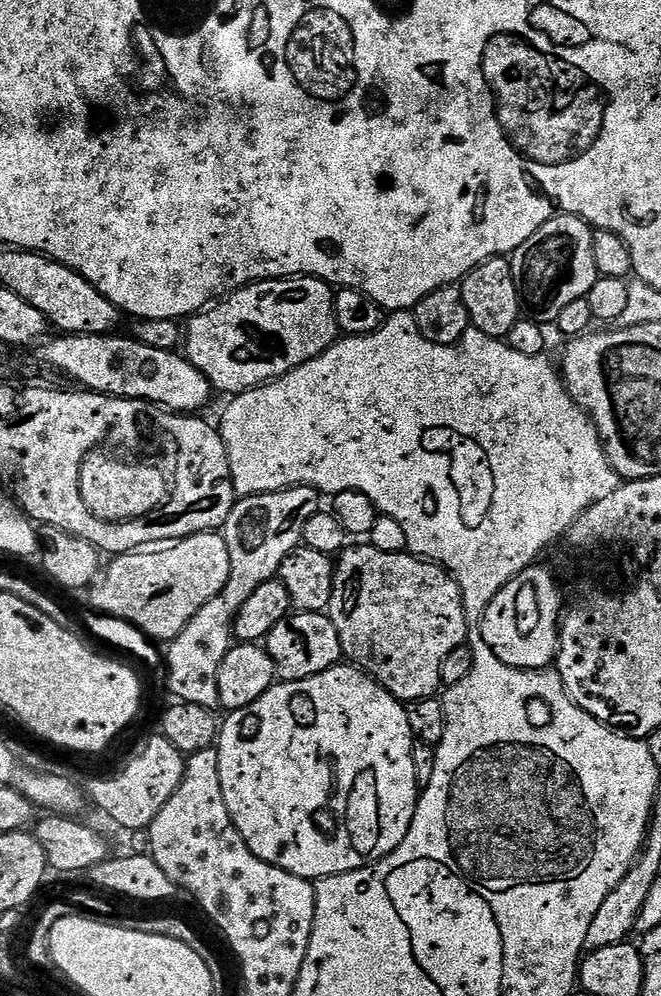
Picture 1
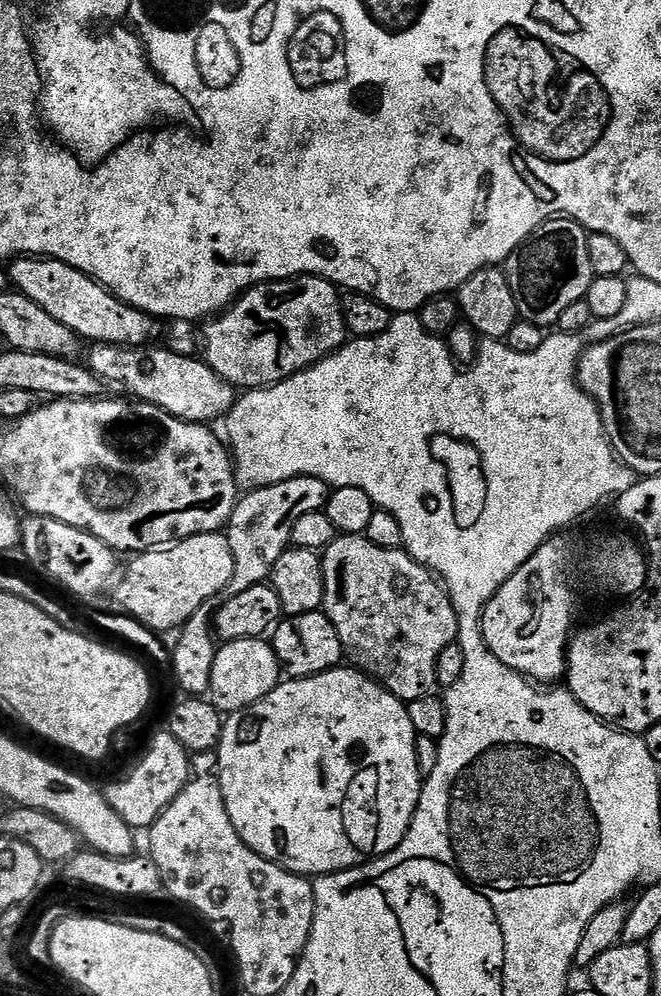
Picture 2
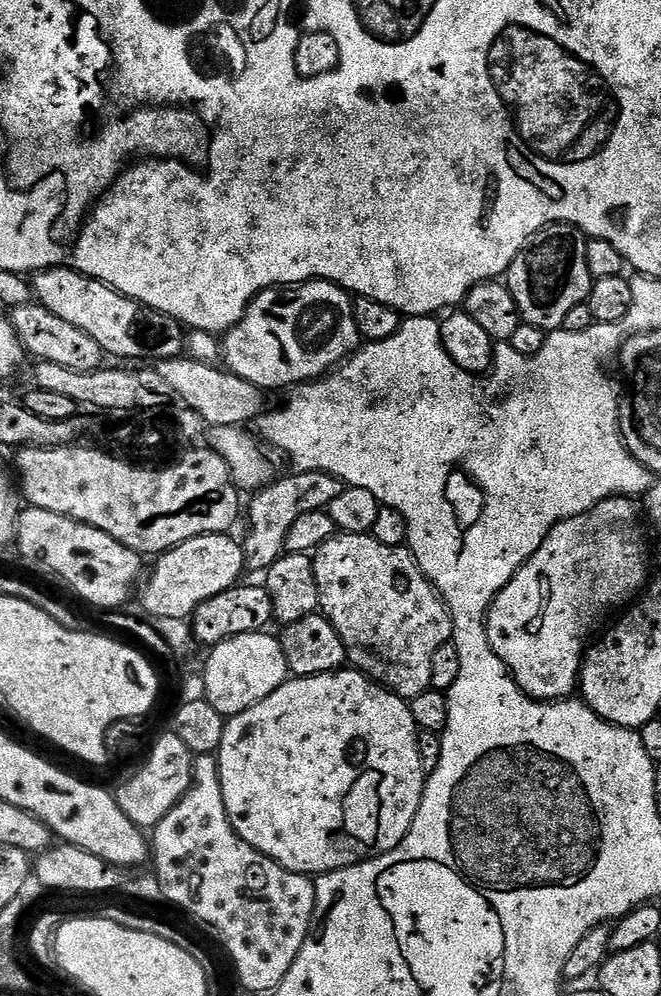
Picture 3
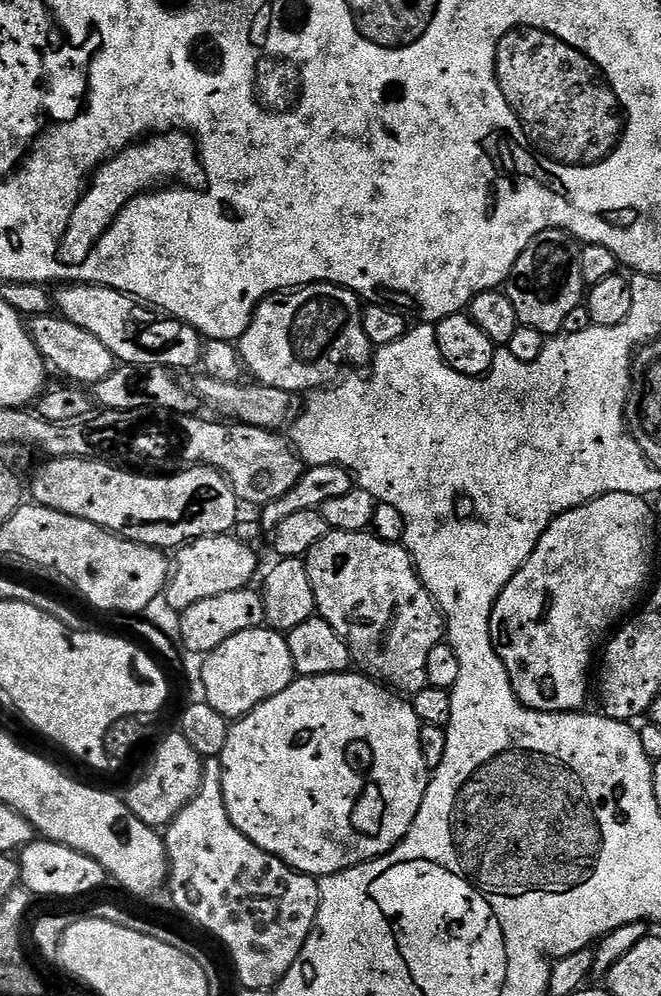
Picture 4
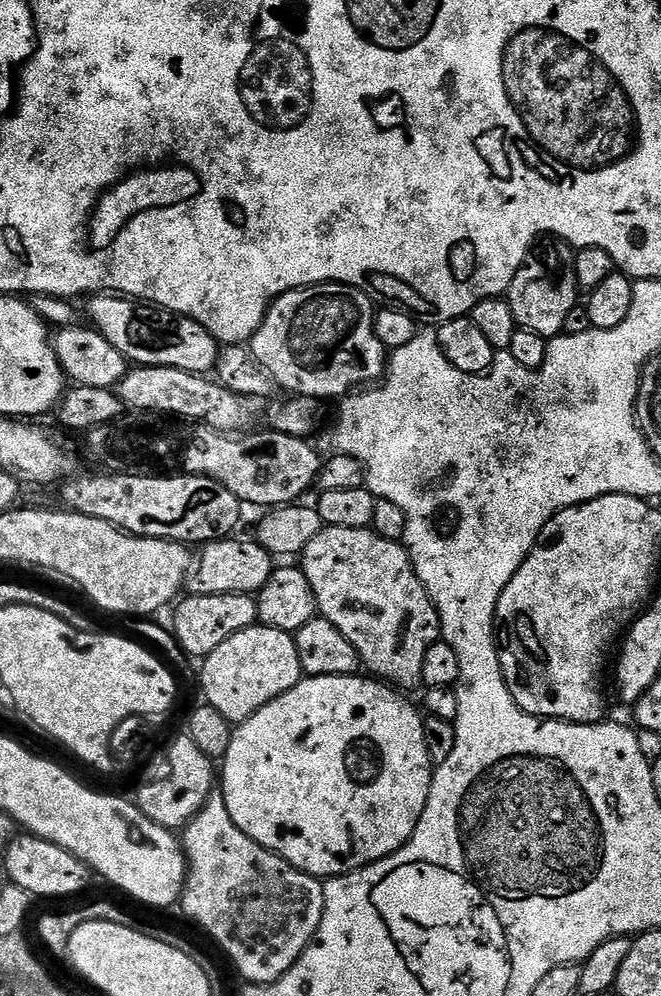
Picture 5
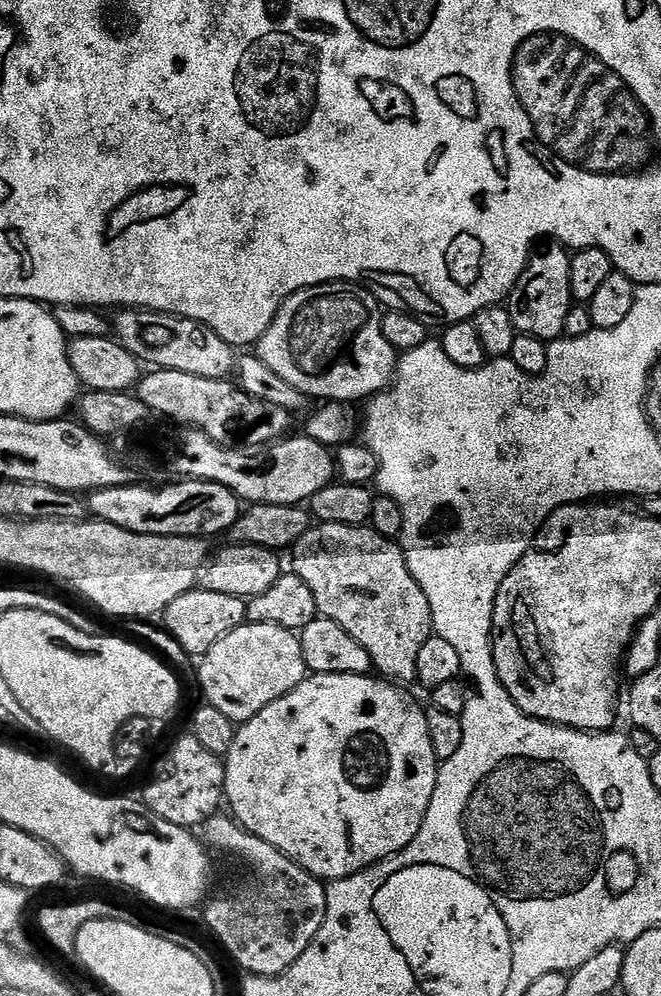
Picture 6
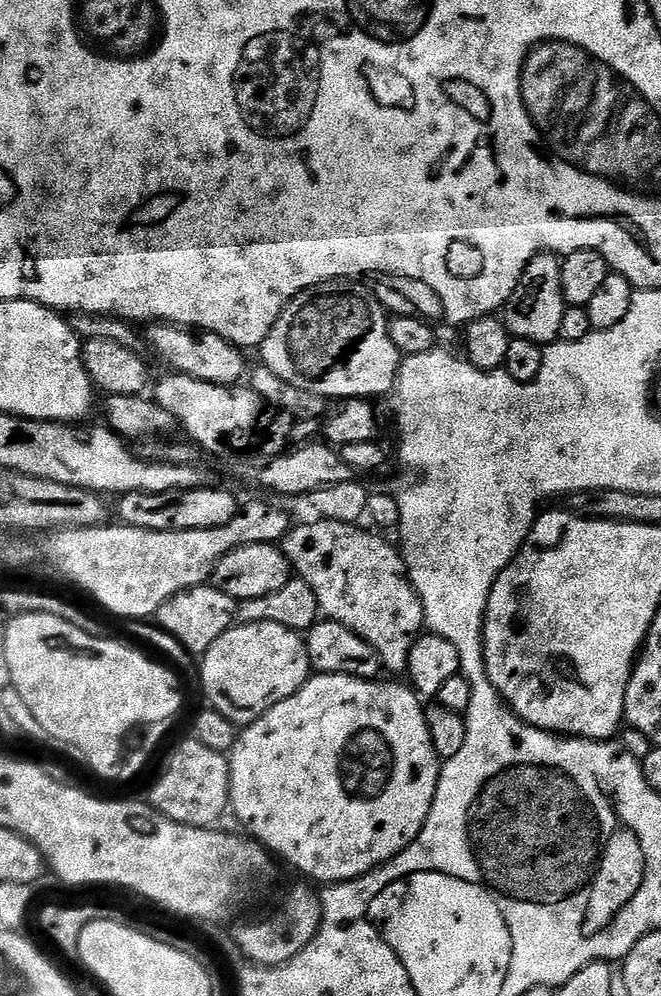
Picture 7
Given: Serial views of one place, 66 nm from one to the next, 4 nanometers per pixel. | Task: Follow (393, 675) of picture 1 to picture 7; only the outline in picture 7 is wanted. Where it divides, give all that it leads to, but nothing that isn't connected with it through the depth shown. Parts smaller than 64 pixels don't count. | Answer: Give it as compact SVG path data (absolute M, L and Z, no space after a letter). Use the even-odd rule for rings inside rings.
M313 519L313 524L297 523L282 541L282 551L292 566L292 571L299 579L314 590L314 598L318 598L321 613L329 620L336 620L342 626L354 630L374 650L378 650L381 665L392 672L407 673L410 650L414 642L425 631L424 611L418 594L408 581L408 570L404 567L404 558L396 552L375 531L367 532L364 526L343 524L333 520Z

